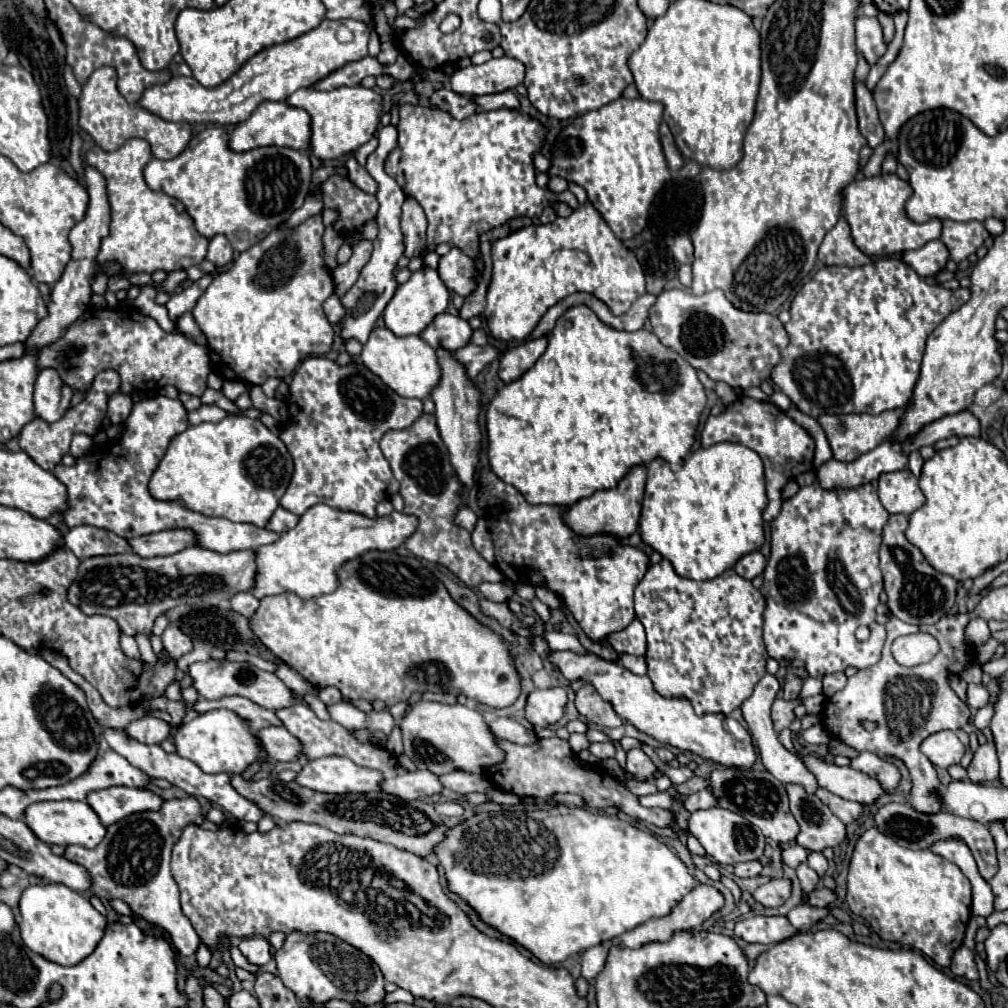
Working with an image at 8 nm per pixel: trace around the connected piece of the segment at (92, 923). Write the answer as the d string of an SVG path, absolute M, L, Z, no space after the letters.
M58 883L28 887L20 897L20 915L22 941L44 959L68 967L80 963L96 949L108 923L82 893Z

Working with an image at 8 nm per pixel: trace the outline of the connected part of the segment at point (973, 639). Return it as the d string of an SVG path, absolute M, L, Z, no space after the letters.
M972 619L966 627L966 639L972 643L972 645L982 645L986 643L988 639L992 637L990 629L988 629L988 623L984 619Z

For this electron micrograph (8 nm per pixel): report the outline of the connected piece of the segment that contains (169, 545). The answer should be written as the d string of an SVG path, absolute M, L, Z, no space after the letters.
M166 529L152 535L130 539L132 551L140 557L156 557L156 555L174 555L190 545L196 545L196 533L192 529Z

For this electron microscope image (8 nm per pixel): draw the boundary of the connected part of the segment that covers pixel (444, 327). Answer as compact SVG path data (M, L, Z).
M440 313L434 317L434 321L420 333L420 337L432 347L444 347L450 351L462 349L464 345L470 343L472 337L472 327L468 325L466 319L450 313Z

